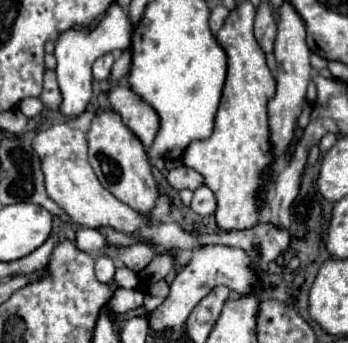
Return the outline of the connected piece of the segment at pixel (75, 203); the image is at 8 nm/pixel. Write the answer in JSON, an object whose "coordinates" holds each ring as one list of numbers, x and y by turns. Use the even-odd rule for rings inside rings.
{"coordinates":[[53,124,47,130,41,130,33,138,33,150,41,158,41,170,45,174,45,186,47,194,53,202,65,210,65,214,71,218,73,224,85,226,85,228,113,228,123,234,135,234,137,230,149,226,149,216,141,214,129,206,125,206,121,200,117,200,109,190,105,190,97,176,93,174,93,168,87,160,87,140,81,130,75,130,67,124]]}

